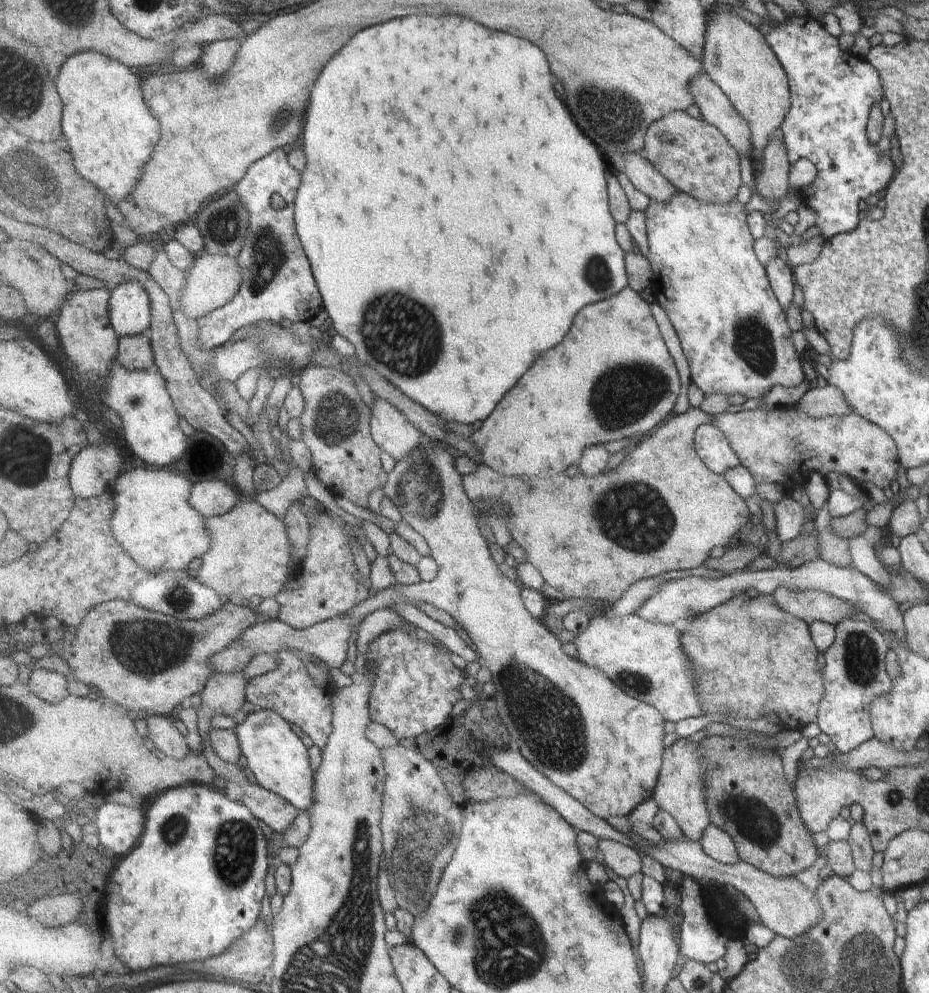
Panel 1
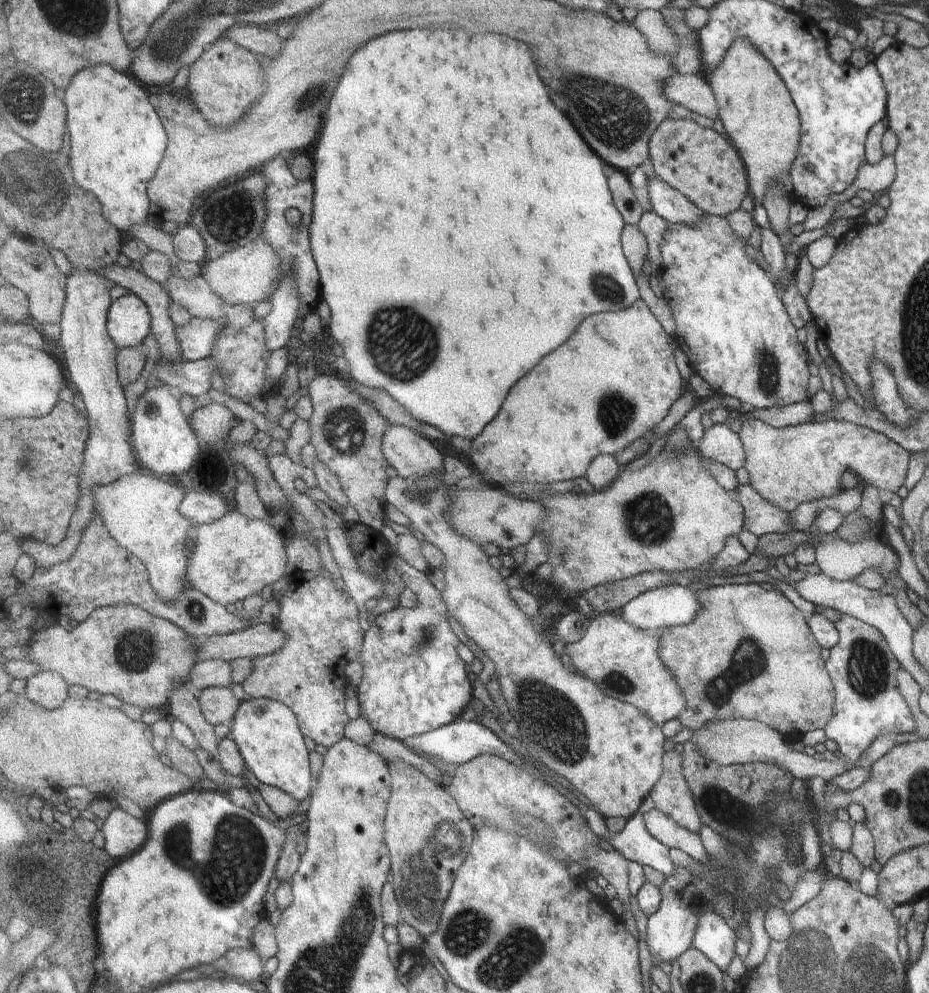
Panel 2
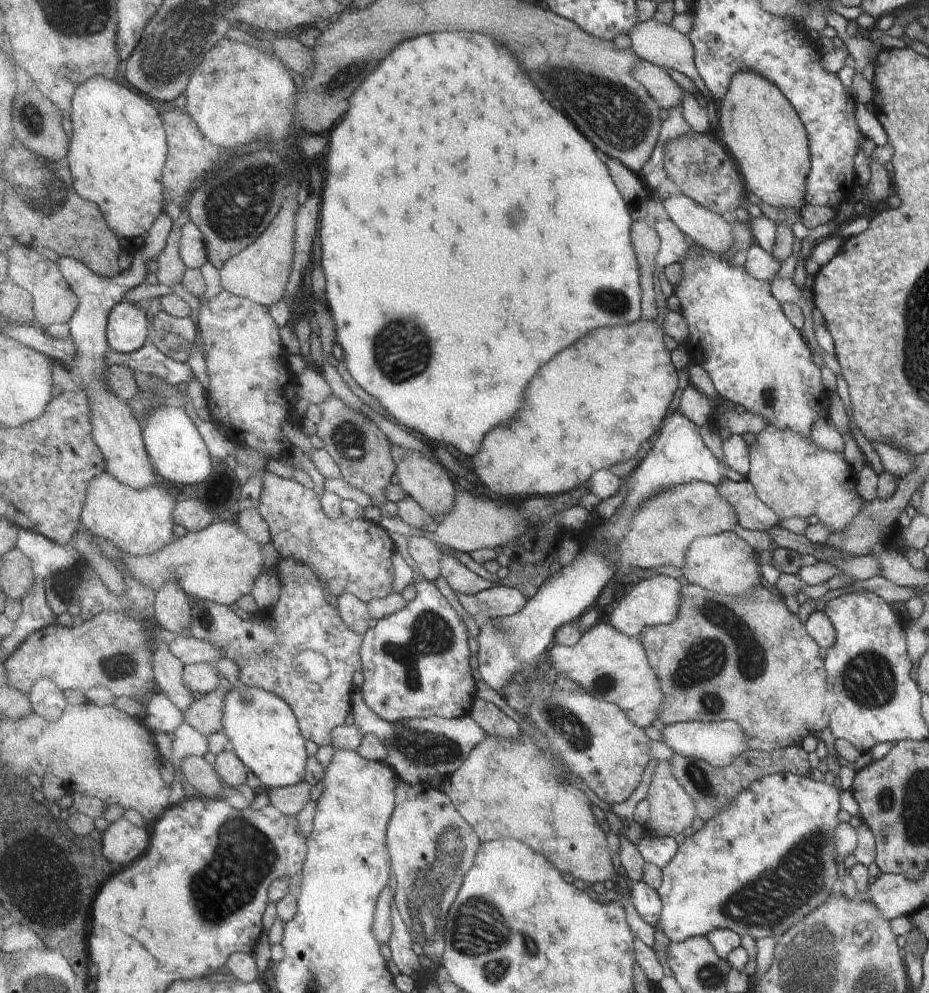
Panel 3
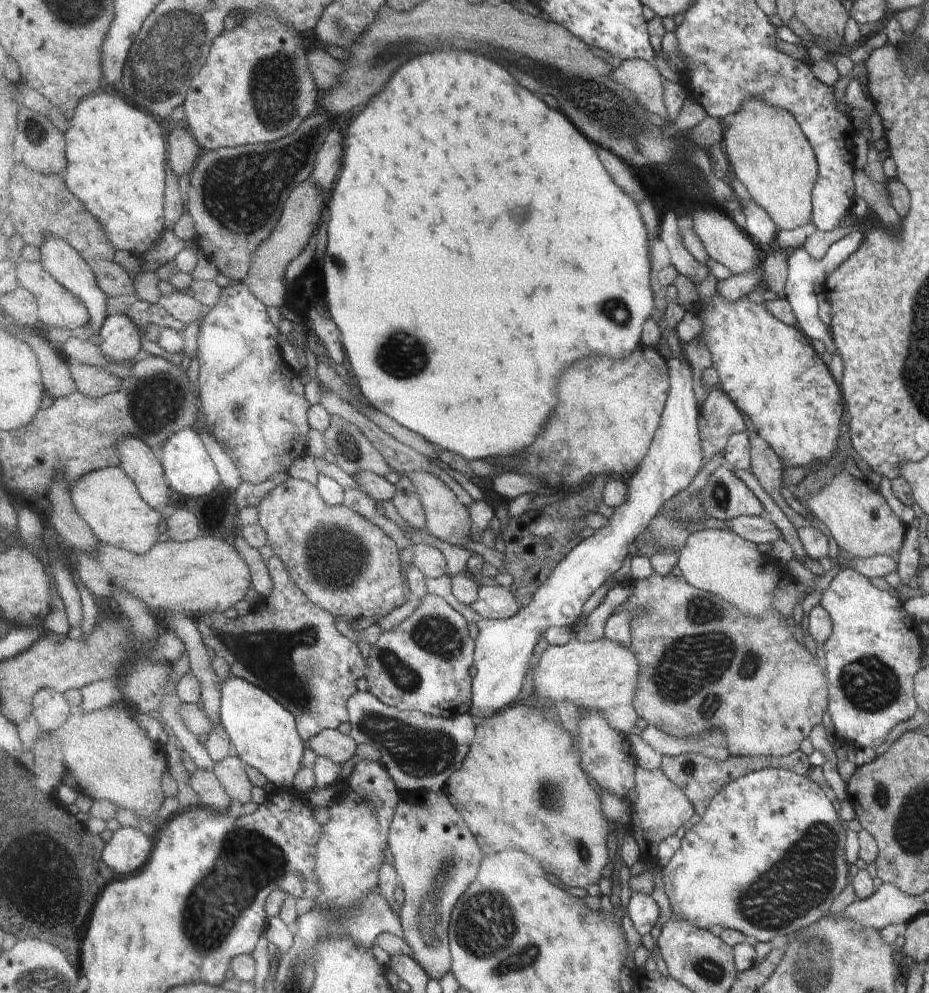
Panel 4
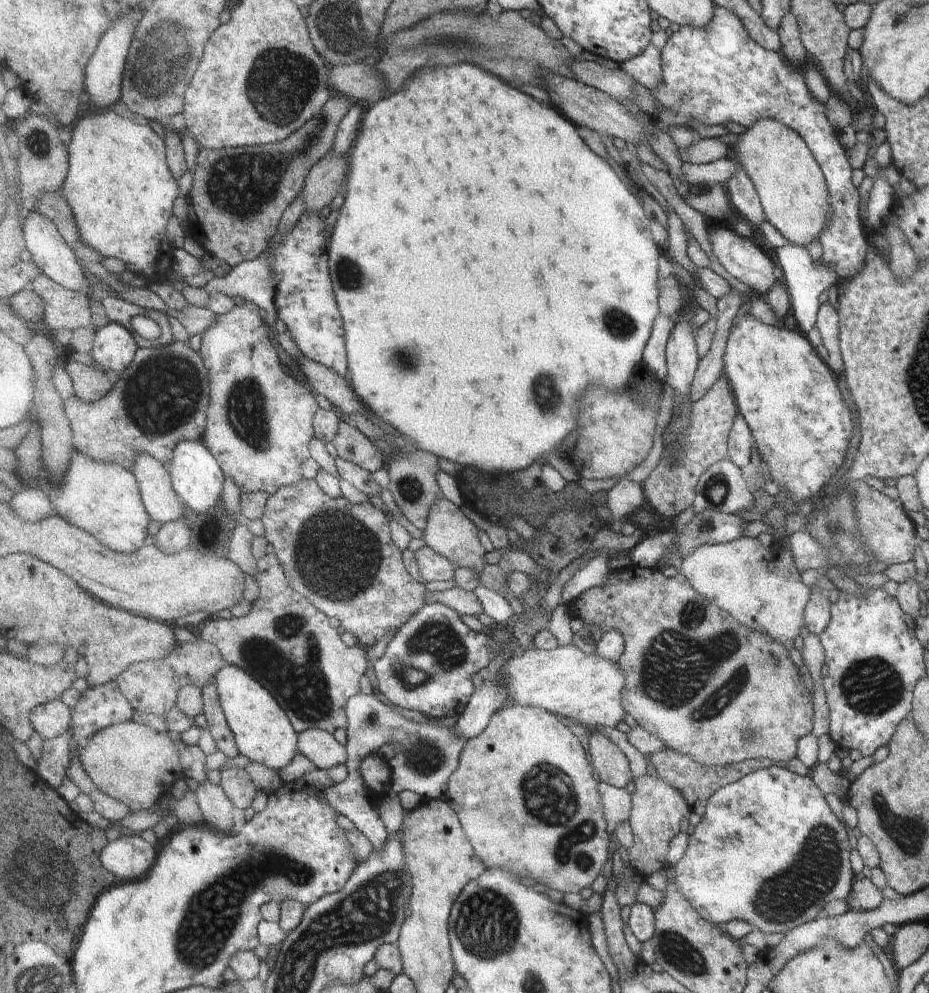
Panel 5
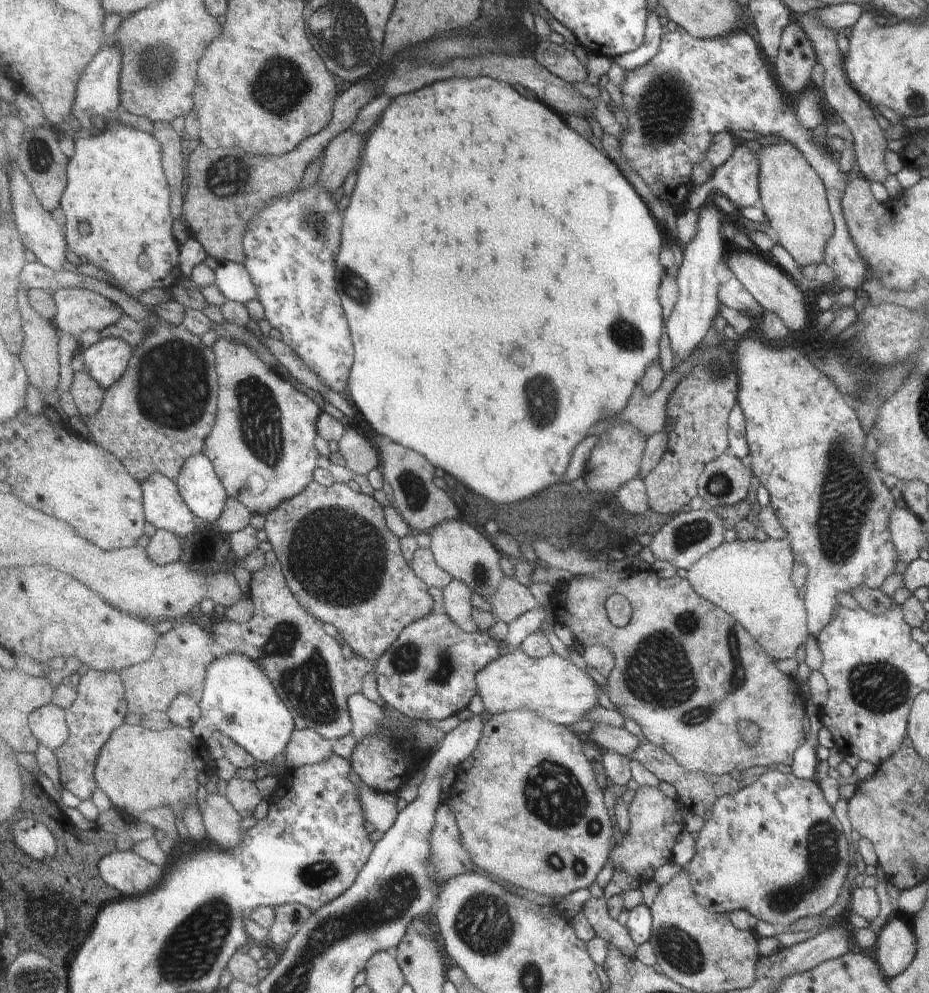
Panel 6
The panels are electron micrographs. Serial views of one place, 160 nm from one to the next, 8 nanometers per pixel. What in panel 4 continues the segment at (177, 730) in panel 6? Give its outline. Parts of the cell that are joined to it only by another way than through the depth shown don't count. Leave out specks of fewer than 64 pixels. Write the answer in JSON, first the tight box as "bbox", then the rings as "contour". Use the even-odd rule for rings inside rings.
{"bbox":[38,705,169,822],"contour":[[[117,705],[113,706],[113,708],[105,708],[105,710],[98,710],[93,712],[93,714],[87,714],[83,712],[83,710],[79,710],[77,712],[73,712],[69,717],[69,720],[58,730],[52,731],[51,733],[45,733],[42,730],[42,734],[38,739],[38,742],[43,737],[55,737],[62,746],[64,750],[64,759],[66,769],[72,774],[76,783],[75,788],[79,790],[79,792],[85,793],[87,796],[90,796],[94,800],[110,800],[113,801],[113,804],[116,804],[121,809],[129,809],[138,812],[141,816],[147,818],[147,820],[151,820],[153,822],[155,816],[157,816],[157,812],[161,810],[161,806],[163,806],[163,802],[165,802],[165,792],[163,792],[163,776],[165,776],[165,772],[169,770],[168,756],[167,751],[164,749],[164,745],[162,745],[159,741],[151,740],[149,736],[147,736],[147,732],[135,722],[133,719],[133,712],[129,709],[122,709],[121,707],[117,708]]]}

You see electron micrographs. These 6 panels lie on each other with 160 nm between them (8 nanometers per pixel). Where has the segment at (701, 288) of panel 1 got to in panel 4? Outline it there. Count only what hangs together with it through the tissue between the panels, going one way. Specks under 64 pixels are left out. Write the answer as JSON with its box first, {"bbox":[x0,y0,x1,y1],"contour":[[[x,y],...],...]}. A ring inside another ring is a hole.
{"bbox":[697,292,842,475],"contour":[[[717,292],[710,303],[710,306],[704,307],[701,304],[697,312],[699,312],[699,316],[704,320],[704,331],[702,332],[702,335],[704,336],[703,342],[705,342],[705,346],[707,346],[711,354],[711,366],[719,371],[721,377],[720,388],[733,399],[733,402],[736,402],[736,405],[740,407],[745,414],[748,414],[749,420],[751,420],[751,424],[755,430],[755,434],[758,437],[761,437],[769,445],[769,448],[775,452],[781,465],[784,465],[785,467],[807,466],[807,475],[815,474],[819,466],[823,466],[823,464],[833,456],[833,452],[835,452],[837,438],[839,438],[839,418],[841,418],[842,413],[842,396],[838,384],[829,374],[828,367],[823,364],[820,355],[816,355],[811,348],[808,335],[806,335],[800,327],[795,328],[795,326],[787,326],[786,324],[779,322],[765,310],[765,307],[762,304],[754,304],[753,302],[750,302],[747,297],[738,300],[736,303],[729,303],[726,299],[720,296],[719,292]]]}

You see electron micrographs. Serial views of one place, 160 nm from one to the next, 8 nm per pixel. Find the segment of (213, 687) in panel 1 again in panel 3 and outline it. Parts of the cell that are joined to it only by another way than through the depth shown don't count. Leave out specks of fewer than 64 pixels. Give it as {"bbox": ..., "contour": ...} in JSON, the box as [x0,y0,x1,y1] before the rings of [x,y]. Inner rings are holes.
{"bbox":[184,689,226,737],"contour":[[[221,689],[204,695],[184,712],[186,722],[206,737],[225,730],[222,721],[225,699],[226,692]]]}

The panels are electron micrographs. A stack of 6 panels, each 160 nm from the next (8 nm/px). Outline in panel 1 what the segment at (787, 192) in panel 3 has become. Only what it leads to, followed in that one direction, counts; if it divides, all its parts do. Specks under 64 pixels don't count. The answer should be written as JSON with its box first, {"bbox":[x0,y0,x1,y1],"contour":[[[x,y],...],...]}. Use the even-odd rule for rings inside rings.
{"bbox":[701,5,790,162],"contour":[[[719,5],[715,12],[711,12],[710,9],[706,47],[701,61],[703,70],[723,89],[736,111],[745,118],[749,129],[749,157],[759,162],[772,135],[779,134],[778,131],[781,130],[787,110],[790,108],[788,79],[779,59],[772,53],[771,47],[765,42],[764,35],[756,29],[752,19],[744,19],[730,8],[731,6]]]}

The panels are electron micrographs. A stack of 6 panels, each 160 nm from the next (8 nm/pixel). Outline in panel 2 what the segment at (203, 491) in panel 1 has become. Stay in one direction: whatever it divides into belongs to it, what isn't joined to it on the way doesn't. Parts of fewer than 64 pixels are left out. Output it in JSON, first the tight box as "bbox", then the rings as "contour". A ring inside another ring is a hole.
{"bbox":[180,492,228,525],"contour":[[[188,492],[180,504],[181,514],[197,525],[208,525],[228,512],[228,504],[214,492]]]}

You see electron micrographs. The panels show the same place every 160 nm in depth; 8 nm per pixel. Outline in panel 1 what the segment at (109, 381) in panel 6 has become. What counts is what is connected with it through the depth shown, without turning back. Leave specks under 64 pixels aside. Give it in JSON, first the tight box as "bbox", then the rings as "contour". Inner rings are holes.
{"bbox":[110,281,152,337],"contour":[[[126,281],[111,288],[110,318],[121,337],[148,333],[152,325],[152,298],[137,281]]]}

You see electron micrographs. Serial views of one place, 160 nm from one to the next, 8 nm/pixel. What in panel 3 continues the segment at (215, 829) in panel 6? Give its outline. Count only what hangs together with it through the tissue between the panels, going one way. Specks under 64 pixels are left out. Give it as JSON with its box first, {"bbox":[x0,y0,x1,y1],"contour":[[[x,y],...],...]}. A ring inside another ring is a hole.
{"bbox":[181,755,228,799],"contour":[[[191,755],[181,762],[185,780],[191,783],[198,791],[199,796],[205,799],[225,799],[228,788],[221,783],[221,778],[213,764],[204,757]]]}

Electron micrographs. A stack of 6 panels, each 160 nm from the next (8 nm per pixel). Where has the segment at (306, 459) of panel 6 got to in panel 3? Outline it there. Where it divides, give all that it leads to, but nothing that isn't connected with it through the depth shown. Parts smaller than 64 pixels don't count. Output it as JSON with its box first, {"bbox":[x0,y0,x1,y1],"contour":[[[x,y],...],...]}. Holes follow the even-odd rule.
{"bbox":[195,290,304,462],"contour":[[[223,290],[209,301],[199,299],[200,307],[195,315],[202,336],[206,374],[208,375],[207,398],[211,420],[223,427],[228,437],[237,445],[245,444],[255,450],[267,462],[273,458],[289,462],[293,454],[293,445],[289,442],[289,434],[283,432],[283,424],[299,426],[304,416],[299,416],[295,410],[297,398],[291,398],[293,390],[293,373],[287,366],[287,354],[281,338],[279,326],[275,324],[269,310],[261,303]]]}

